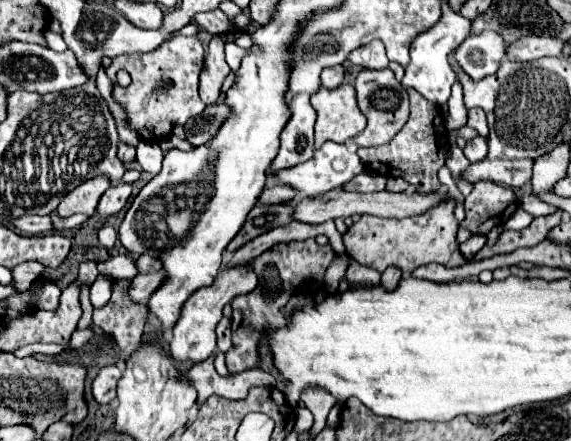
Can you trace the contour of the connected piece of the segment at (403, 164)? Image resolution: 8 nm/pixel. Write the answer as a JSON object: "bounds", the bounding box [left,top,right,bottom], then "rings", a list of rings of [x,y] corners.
{"bounds":[357,90,447,192],"rings":[[[407,90],[411,100],[411,116],[407,124],[401,128],[401,132],[387,144],[377,148],[357,148],[359,158],[369,170],[375,170],[381,176],[393,176],[403,178],[409,184],[413,184],[419,192],[433,192],[441,188],[437,172],[445,166],[447,158],[447,130],[443,126],[441,110],[427,102],[417,90]]]}

